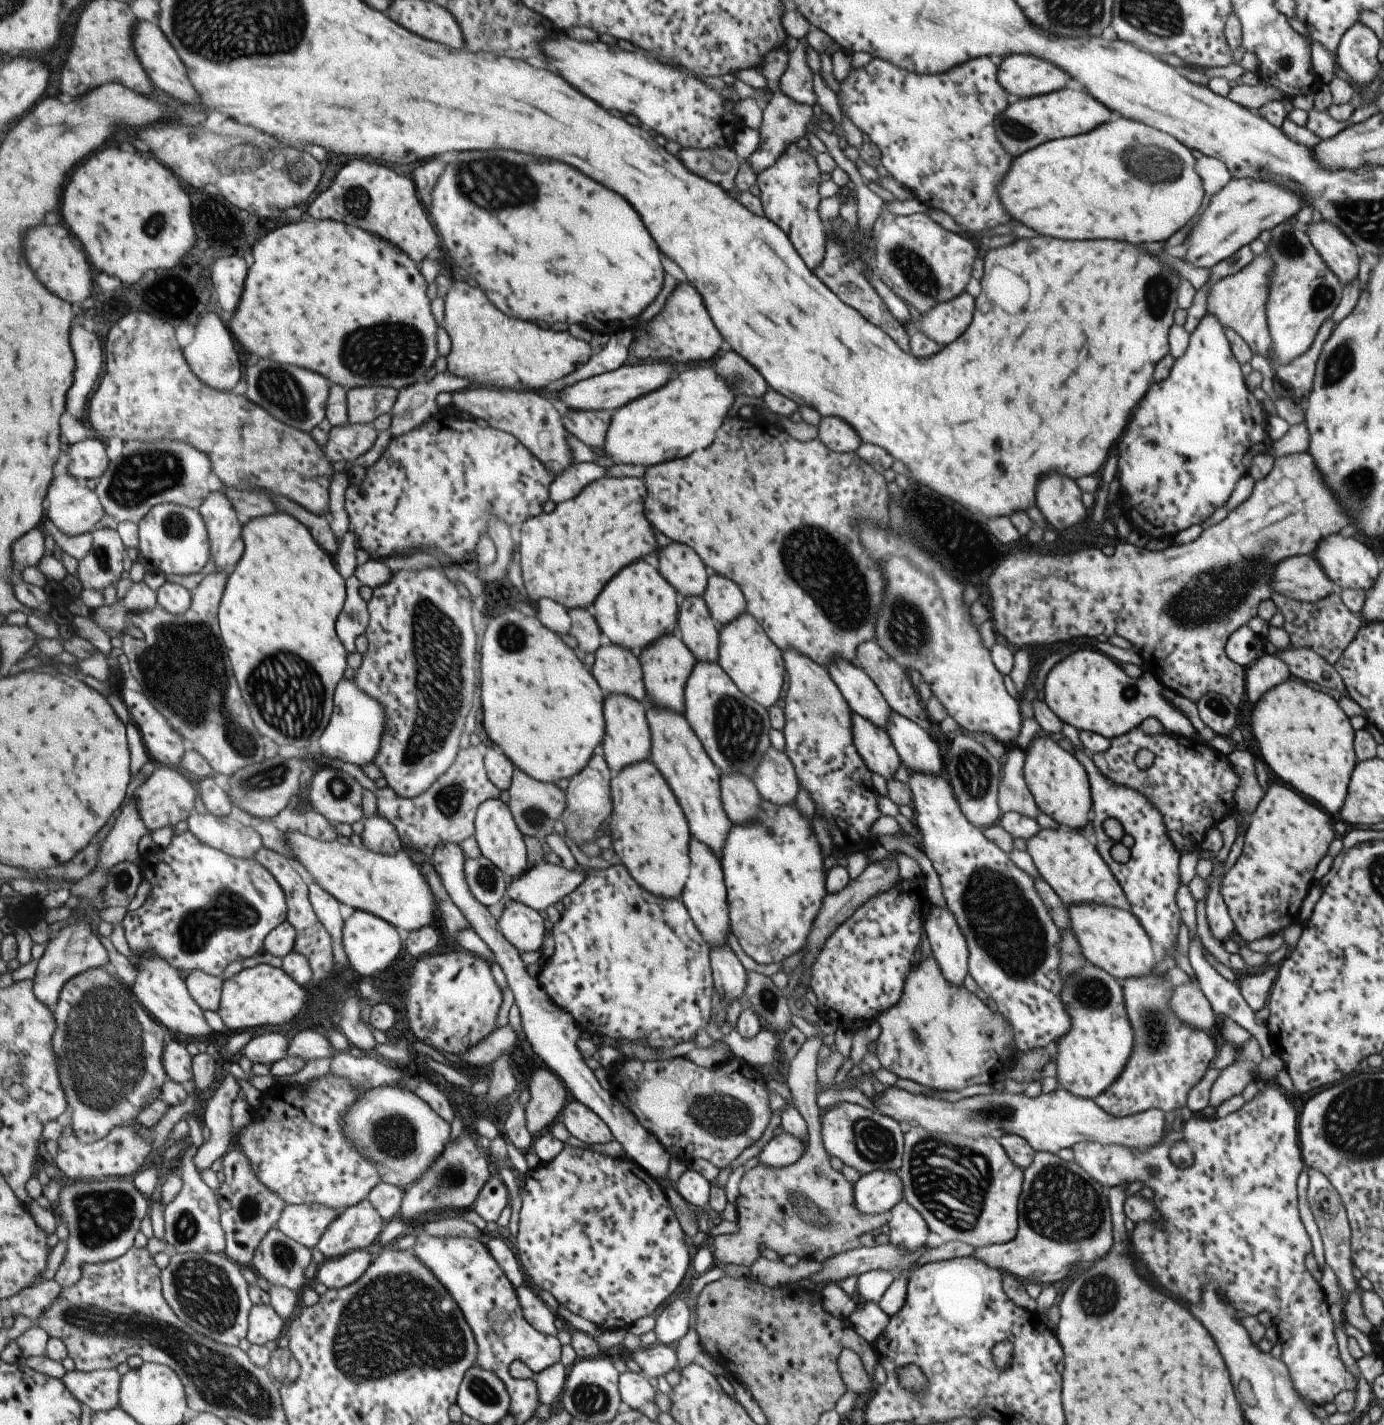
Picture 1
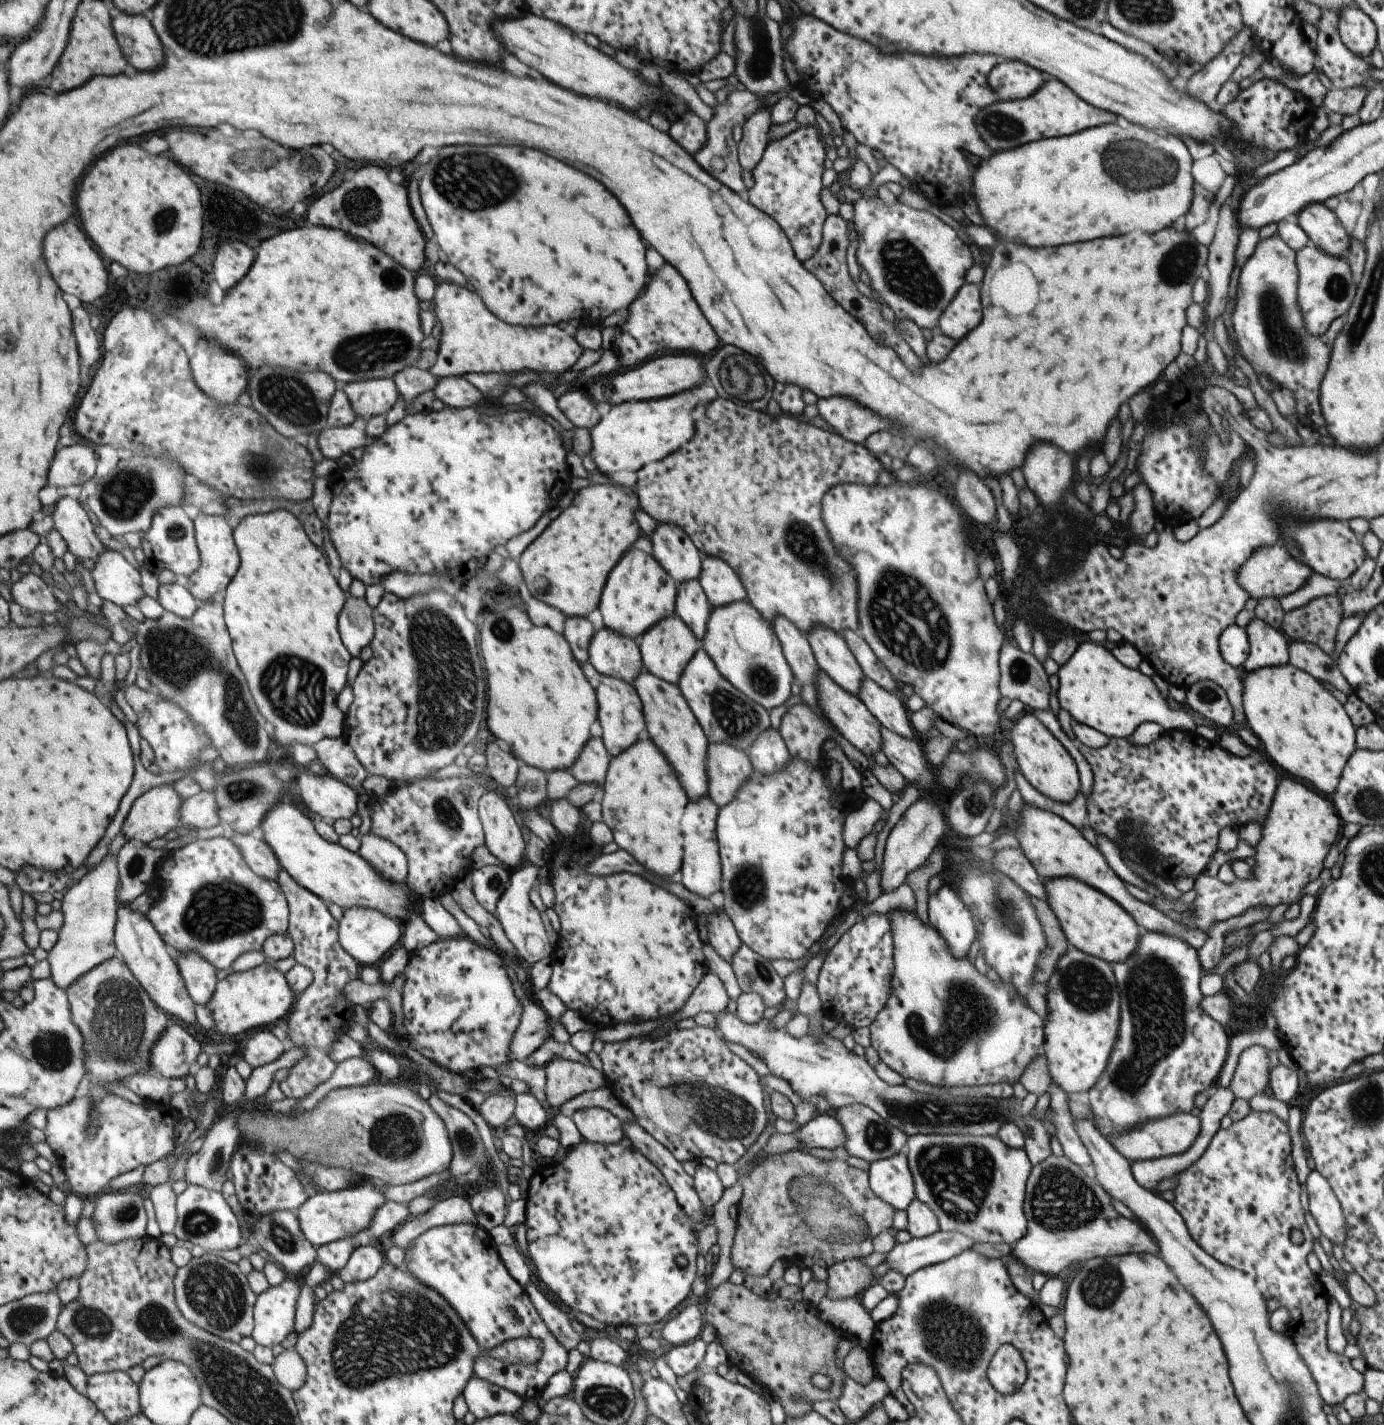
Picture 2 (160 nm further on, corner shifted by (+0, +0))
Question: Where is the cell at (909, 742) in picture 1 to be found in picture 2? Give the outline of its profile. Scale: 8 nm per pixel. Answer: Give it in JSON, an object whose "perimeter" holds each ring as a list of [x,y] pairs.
{"perimeter":[[[865,677],[859,686],[857,699],[869,710],[880,726],[895,732],[901,738],[913,740],[909,711],[898,694],[891,694]]]}

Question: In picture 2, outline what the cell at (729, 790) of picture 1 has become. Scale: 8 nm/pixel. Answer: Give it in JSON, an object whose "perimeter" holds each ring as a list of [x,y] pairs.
{"perimeter":[[[709,744],[707,768],[709,798],[718,809],[735,798],[735,792],[752,772],[747,751],[729,744]]]}

